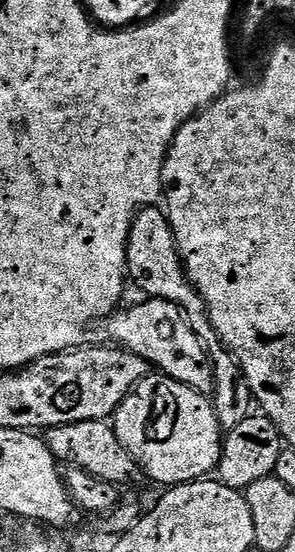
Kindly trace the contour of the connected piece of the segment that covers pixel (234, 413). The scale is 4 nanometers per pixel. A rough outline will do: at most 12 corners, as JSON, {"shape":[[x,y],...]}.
{"shape":[[140,209],[128,279],[171,302],[213,359],[211,399],[221,427],[254,411],[233,353],[189,281],[168,215]]}

